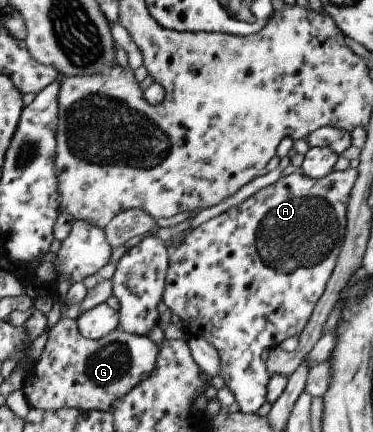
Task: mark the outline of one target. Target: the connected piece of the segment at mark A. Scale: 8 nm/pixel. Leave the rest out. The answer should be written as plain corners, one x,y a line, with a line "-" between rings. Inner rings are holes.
348,167
346,170
330,172
318,179
310,179
304,176
304,174
294,173
289,176
282,176
278,178
275,184
262,188
249,198
246,198
244,202
240,202
237,206
228,208
226,212
222,212
222,214
218,214
218,216
200,223
196,228
190,230
186,236
183,236
182,242
172,249
172,256
168,259
165,273
161,301
165,303
166,308
171,313
178,316
188,337
199,336
218,352
218,359
220,360
219,376
224,379
225,387
233,395
234,401
241,413
255,414
258,408
266,402
267,383
269,382
270,375
268,375
265,362
260,360
260,354
264,350
279,346
282,340
286,340
290,336
299,336
304,326
306,326
308,318
312,315
314,306
321,298
326,282
328,282
328,278
330,278
330,274
334,270
336,258
340,252
341,243
344,240
348,196
350,196
357,174
356,168

